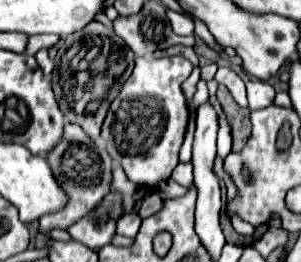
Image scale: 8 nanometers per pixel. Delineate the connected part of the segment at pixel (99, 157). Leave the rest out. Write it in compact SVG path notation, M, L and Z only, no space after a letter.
M65 124L63 140L55 146L55 150L49 152L47 162L53 170L53 174L57 176L57 180L61 180L61 186L69 192L71 200L67 204L69 208L63 208L57 214L47 214L39 220L39 230L45 236L49 236L51 230L55 230L55 228L67 230L77 220L85 218L111 188L111 156L107 154L107 150L103 146L95 144L77 124Z

